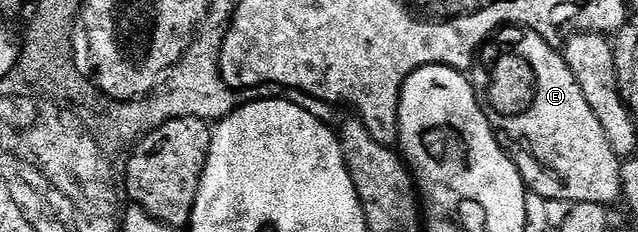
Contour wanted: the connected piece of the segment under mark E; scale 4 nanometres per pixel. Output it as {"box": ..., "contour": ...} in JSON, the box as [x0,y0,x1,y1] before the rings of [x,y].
{"box":[470,27,621,205],"contour":[[[502,27],[480,48],[470,78],[484,106],[484,116],[497,136],[517,143],[542,170],[552,174],[552,179],[529,178],[529,192],[547,201],[557,199],[563,205],[612,205],[621,198],[621,156],[610,149],[594,109],[590,109],[574,73],[570,73],[570,65],[557,48],[525,27]]]}

